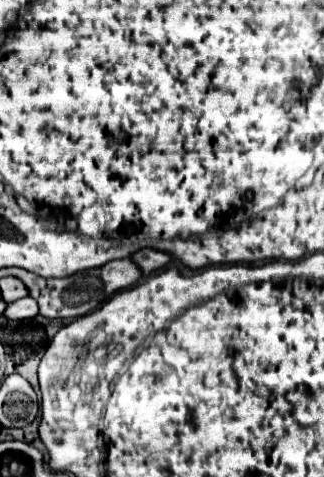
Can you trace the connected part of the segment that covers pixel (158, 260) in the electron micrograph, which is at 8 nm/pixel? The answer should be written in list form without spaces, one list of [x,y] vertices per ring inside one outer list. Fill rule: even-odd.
[[[145,247],[145,249],[139,249],[139,251],[133,255],[133,259],[135,259],[135,263],[141,267],[141,271],[143,271],[145,275],[149,275],[149,273],[161,269],[163,265],[167,265],[167,263],[171,261],[171,255],[165,253],[165,251],[157,251],[157,249]]]

